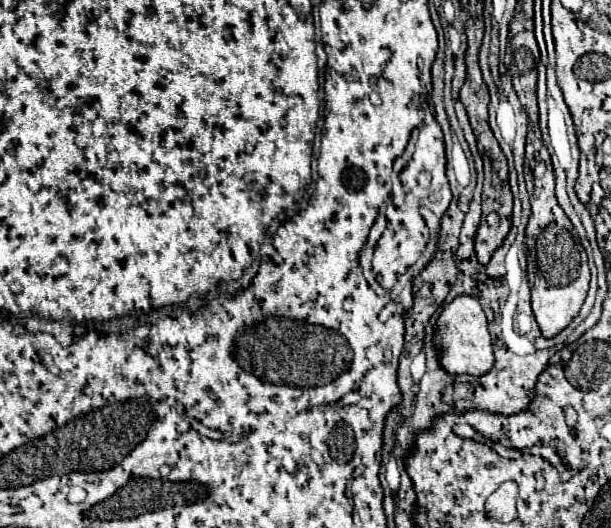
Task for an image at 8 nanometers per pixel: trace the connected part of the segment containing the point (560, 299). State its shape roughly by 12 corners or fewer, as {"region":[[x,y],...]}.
{"region":[[513,76],[529,116],[523,172],[531,308],[545,338],[579,314],[587,254],[555,198],[537,76]]}

